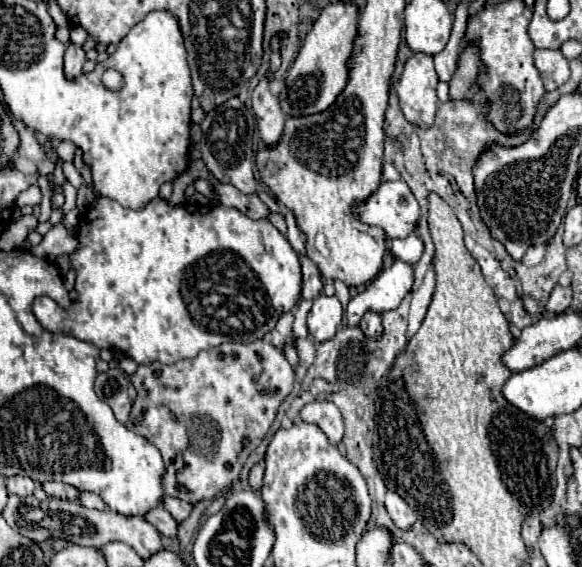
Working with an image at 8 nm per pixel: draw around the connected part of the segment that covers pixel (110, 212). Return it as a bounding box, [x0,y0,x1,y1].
[34,196,300,364]

